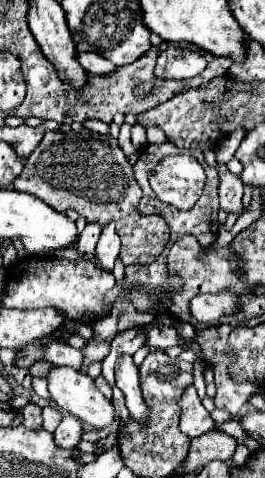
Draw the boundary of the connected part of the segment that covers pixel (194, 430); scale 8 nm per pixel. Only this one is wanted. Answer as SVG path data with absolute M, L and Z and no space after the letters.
M193 384L185 388L185 394L181 396L179 406L181 406L181 432L183 434L187 434L189 438L197 438L205 432L215 430L215 420L203 408Z

